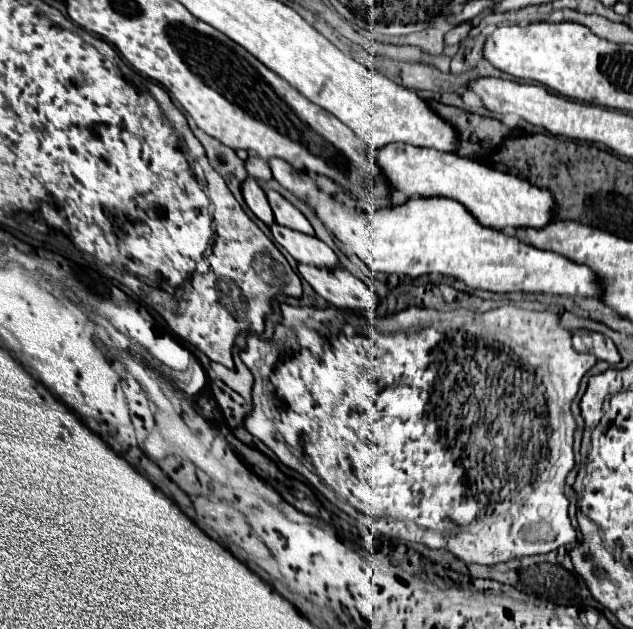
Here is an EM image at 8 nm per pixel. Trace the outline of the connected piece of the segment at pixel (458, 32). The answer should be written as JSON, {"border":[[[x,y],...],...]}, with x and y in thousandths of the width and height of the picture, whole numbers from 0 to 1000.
{"border":[[[739,33],[714,43],[714,46],[701,56],[701,68],[705,68],[705,72],[720,72],[720,68],[727,68],[727,65],[742,52],[742,46],[746,46],[746,40],[742,40]]]}

